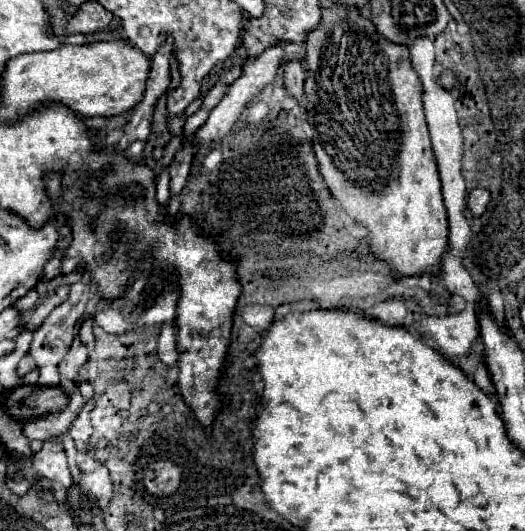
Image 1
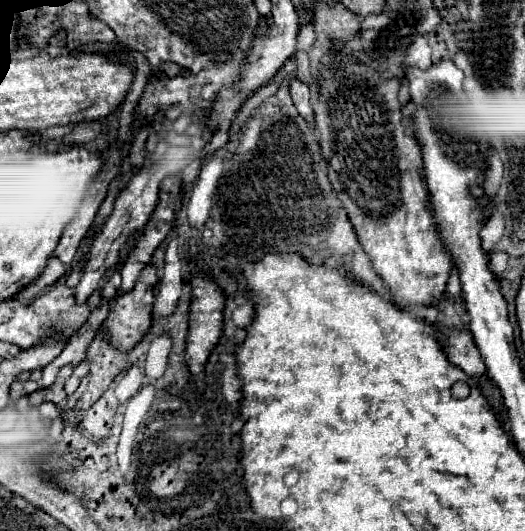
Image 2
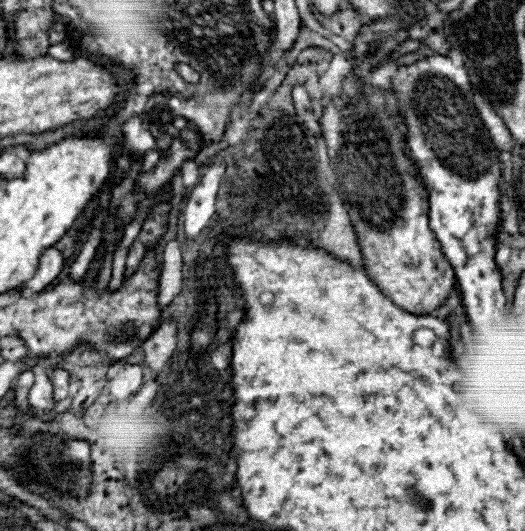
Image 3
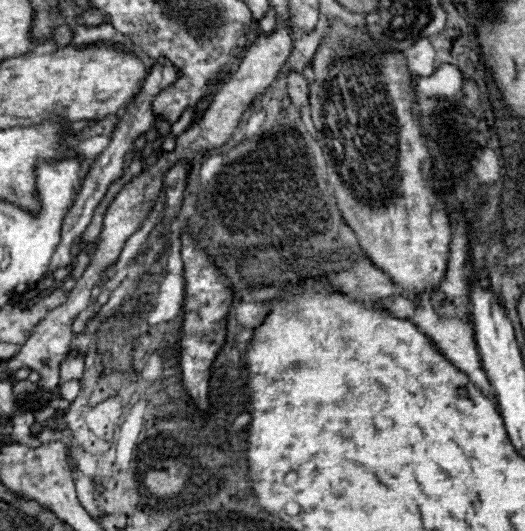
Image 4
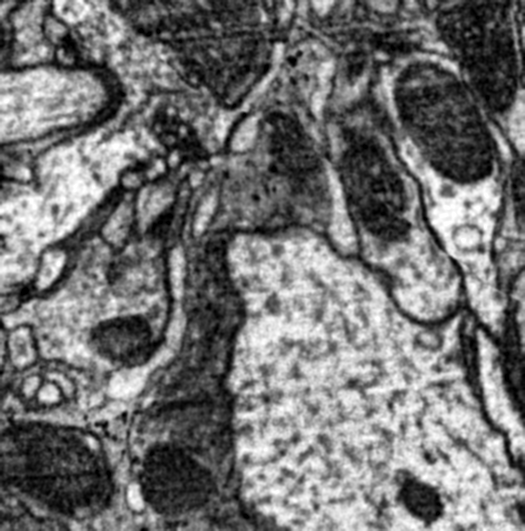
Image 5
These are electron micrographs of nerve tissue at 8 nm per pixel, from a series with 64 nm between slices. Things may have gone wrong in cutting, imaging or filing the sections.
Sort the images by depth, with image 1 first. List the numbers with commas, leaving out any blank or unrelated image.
1, 4, 2, 3, 5

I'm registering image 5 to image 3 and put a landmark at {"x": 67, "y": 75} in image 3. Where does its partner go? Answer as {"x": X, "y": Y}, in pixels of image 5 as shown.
{"x": 72, "y": 79}

